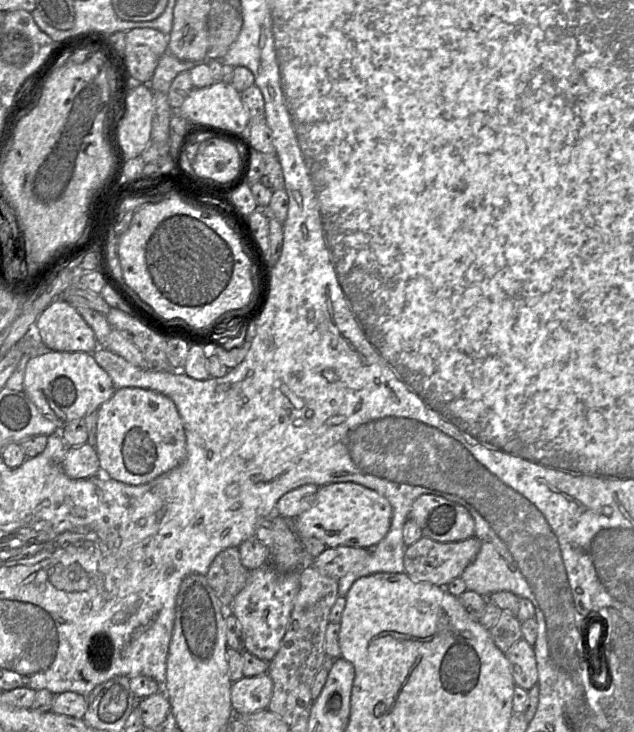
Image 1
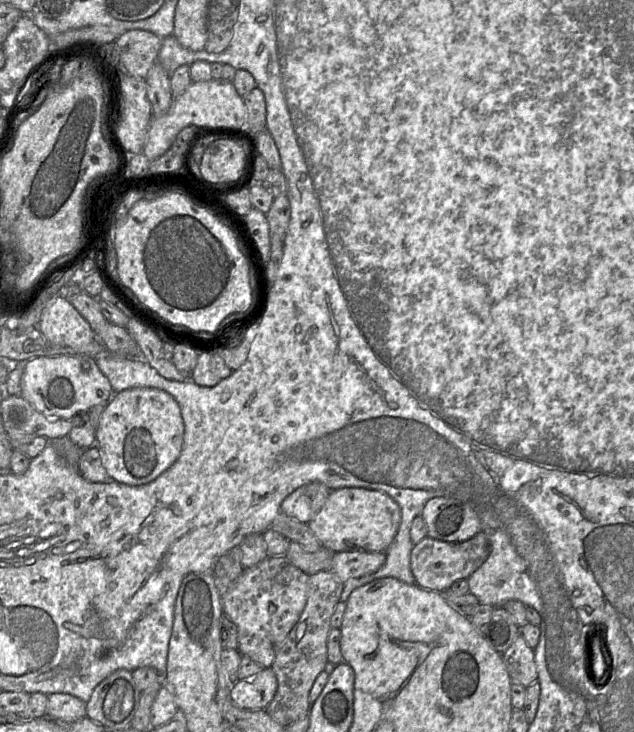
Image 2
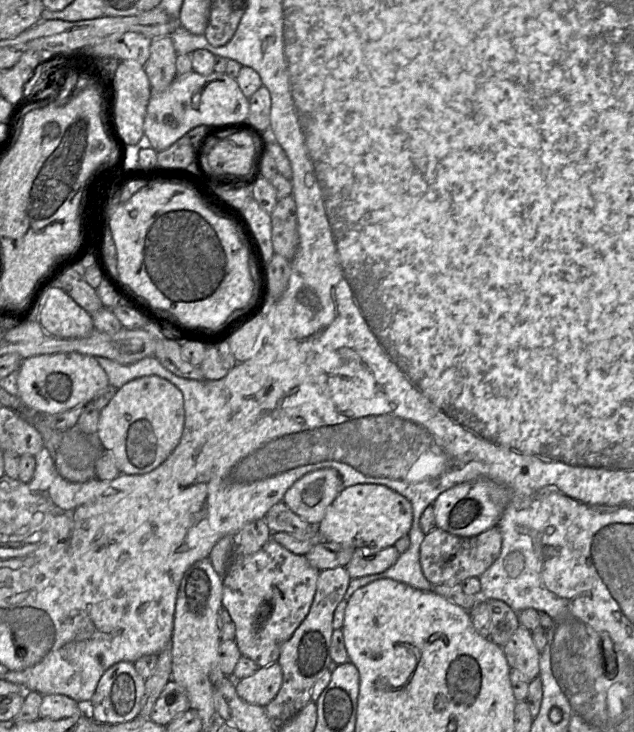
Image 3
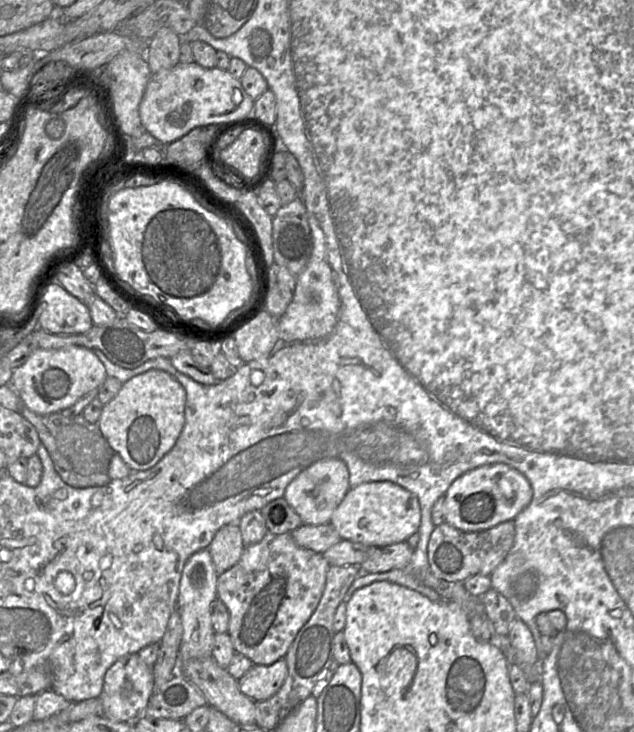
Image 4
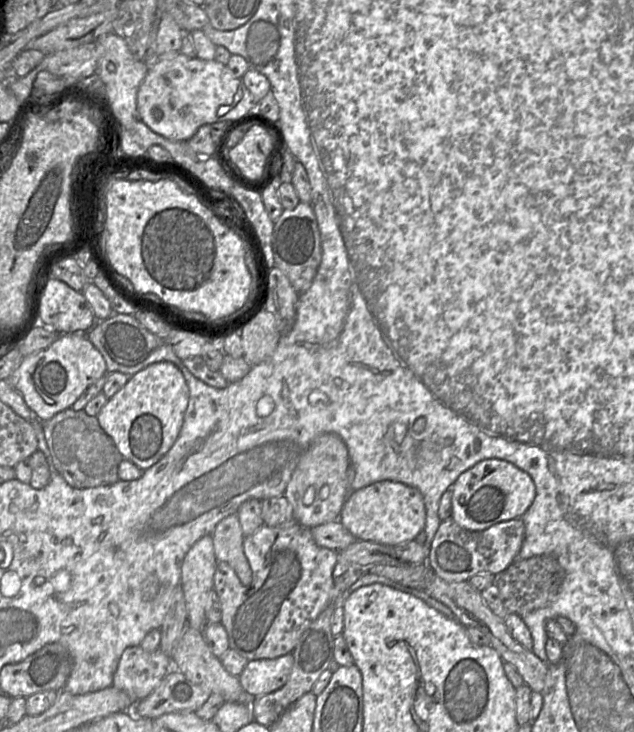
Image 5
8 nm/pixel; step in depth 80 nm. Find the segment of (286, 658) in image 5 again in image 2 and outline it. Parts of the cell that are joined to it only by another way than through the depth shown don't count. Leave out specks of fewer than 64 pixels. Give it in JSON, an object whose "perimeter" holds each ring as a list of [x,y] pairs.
{"perimeter":[[[263,668],[252,678],[234,682],[230,689],[230,699],[242,709],[265,709],[272,701],[277,687],[277,678],[272,668]]]}

